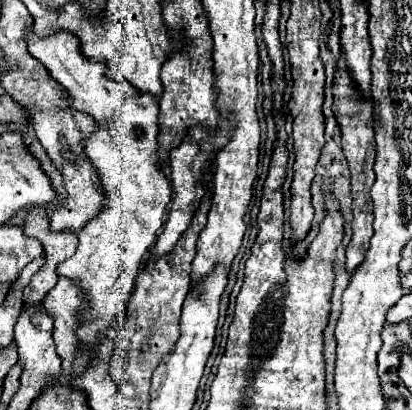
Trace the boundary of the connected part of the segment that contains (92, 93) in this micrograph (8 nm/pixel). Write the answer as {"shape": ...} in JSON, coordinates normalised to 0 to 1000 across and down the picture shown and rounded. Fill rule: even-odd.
{"shape":[[[68,78],[68,127],[146,200],[170,239],[170,259],[218,278],[233,298],[228,327],[204,337],[199,356],[209,385],[218,385],[238,415],[252,463],[252,512],[189,566],[194,595],[184,620],[141,649],[141,668],[194,688],[218,732],[218,751],[199,761],[199,790],[184,810],[194,859],[180,878],[180,907],[194,912],[218,888],[218,873],[228,873],[238,815],[262,815],[272,780],[301,761],[325,702],[325,678],[379,571],[398,551],[413,507],[413,439],[383,400],[383,244],[364,229],[335,229],[335,220],[306,200],[286,205],[262,195],[252,185],[257,161],[209,146],[180,83],[141,78],[121,93],[92,93],[83,78]]]}

